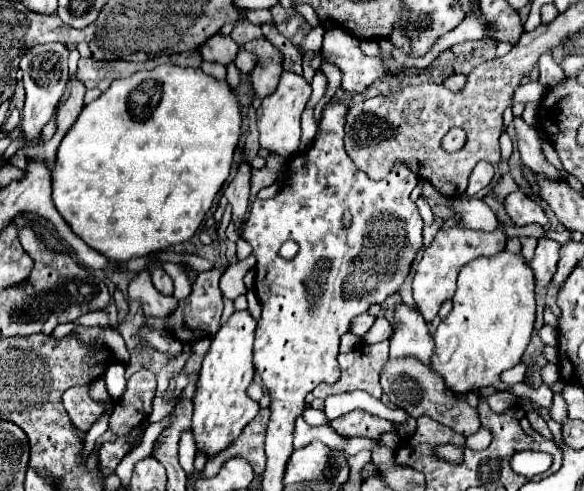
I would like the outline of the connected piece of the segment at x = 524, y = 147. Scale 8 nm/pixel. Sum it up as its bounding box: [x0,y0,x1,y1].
[514,119,566,181]

